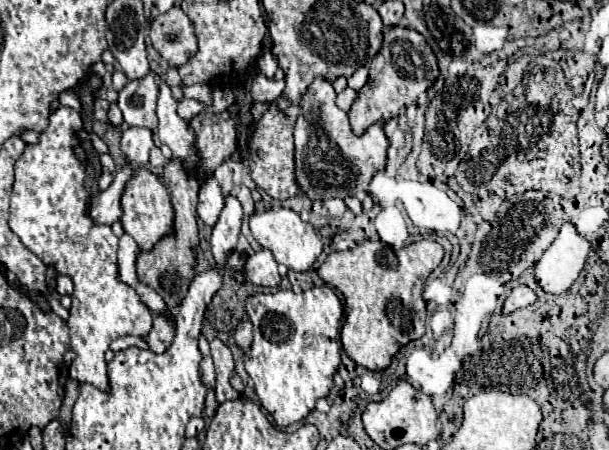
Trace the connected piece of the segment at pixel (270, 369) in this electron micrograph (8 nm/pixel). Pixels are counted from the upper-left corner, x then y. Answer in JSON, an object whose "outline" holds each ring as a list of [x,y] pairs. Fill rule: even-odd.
{"outline":[[[329,285],[311,287],[307,293],[275,291],[247,299],[247,315],[255,329],[251,349],[245,353],[245,369],[255,383],[261,405],[273,415],[277,427],[305,419],[317,399],[327,397],[333,375],[341,365],[337,333],[341,329],[343,305]]]}

